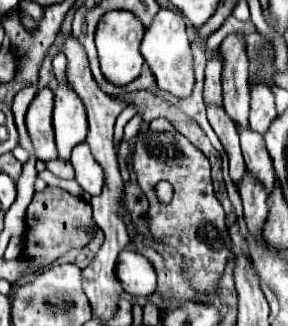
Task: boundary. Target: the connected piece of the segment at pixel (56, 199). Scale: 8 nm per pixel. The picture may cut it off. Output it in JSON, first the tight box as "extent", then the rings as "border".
{"extent":[23,187,95,275],"border":[[[45,187],[41,193],[33,195],[33,203],[27,207],[25,213],[25,225],[27,225],[27,235],[23,237],[23,257],[27,257],[27,261],[35,265],[25,275],[33,275],[41,267],[57,261],[67,251],[81,249],[87,243],[91,243],[93,235],[89,235],[87,229],[91,229],[95,221],[91,215],[91,205],[87,201],[71,197],[71,193],[59,187]]]}

